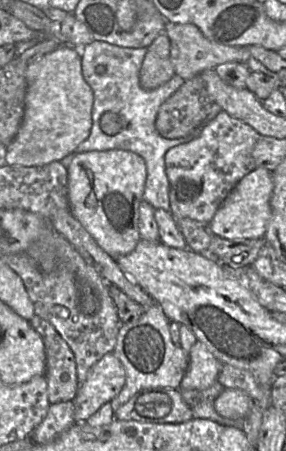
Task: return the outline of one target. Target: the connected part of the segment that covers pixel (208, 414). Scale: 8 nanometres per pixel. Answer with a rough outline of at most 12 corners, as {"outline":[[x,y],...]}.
{"outline":[[218,381],[205,390],[182,390],[194,418],[245,429],[245,419],[219,415],[214,400],[225,387]]}

